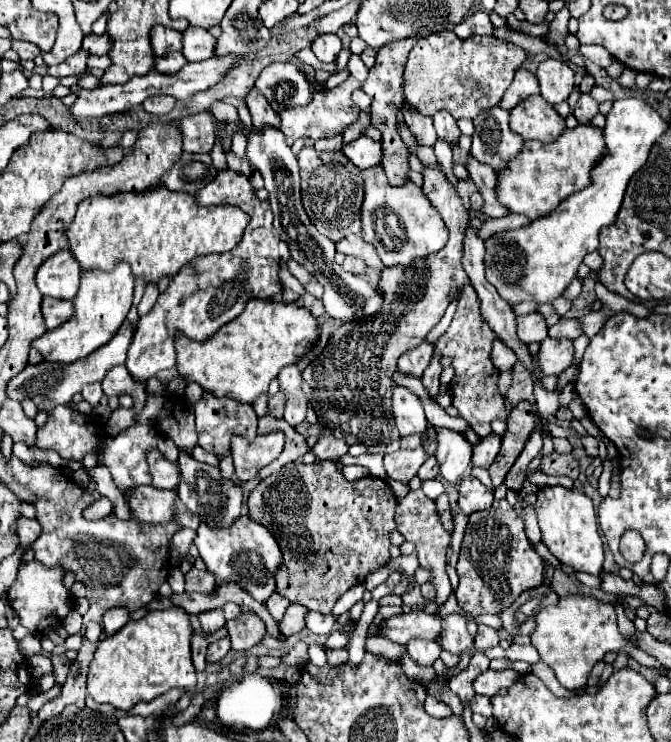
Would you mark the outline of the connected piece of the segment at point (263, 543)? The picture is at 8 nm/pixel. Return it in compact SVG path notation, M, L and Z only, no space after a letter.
M240 515L230 527L220 529L200 523L196 533L198 535L194 539L194 545L198 547L200 557L206 563L206 569L214 573L214 577L218 579L218 585L222 581L234 581L260 603L264 603L270 597L270 593L276 589L274 573L282 563L282 553L276 539L264 525L250 519L250 515Z

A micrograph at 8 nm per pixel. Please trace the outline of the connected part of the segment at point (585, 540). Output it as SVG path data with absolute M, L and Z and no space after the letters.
M544 487L538 493L534 511L538 515L538 525L542 531L542 543L550 549L550 553L562 565L568 565L574 571L600 575L602 565L604 565L604 549L602 549L600 533L598 533L596 511L592 507L590 497L586 497L584 493L576 489Z

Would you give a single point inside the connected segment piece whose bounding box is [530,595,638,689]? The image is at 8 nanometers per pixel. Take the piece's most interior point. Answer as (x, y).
(572, 636)

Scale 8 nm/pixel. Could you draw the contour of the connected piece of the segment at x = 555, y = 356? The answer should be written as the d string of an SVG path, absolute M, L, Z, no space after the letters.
M546 337L540 343L540 351L536 355L536 363L538 363L538 371L542 375L560 375L564 369L568 369L572 365L572 341L568 339L550 339Z

